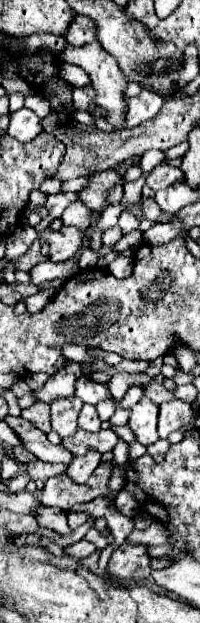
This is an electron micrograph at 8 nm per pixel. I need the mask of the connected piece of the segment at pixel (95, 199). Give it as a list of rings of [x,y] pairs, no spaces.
[[[104,170],[104,172],[98,172],[90,184],[80,192],[80,200],[84,200],[88,204],[88,208],[96,210],[96,212],[102,212],[106,206],[108,206],[108,194],[114,186],[118,184],[126,184],[124,176],[118,174],[116,170]]]

